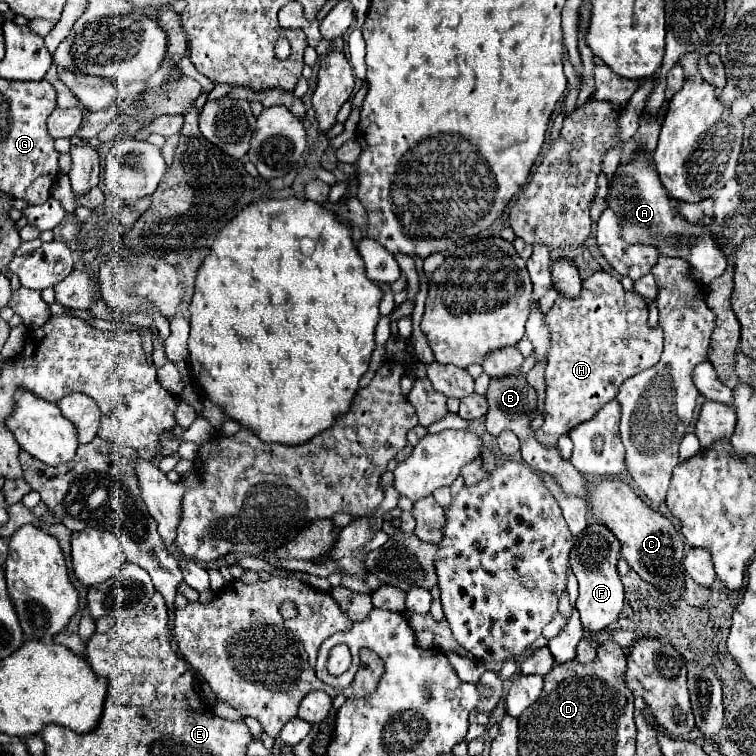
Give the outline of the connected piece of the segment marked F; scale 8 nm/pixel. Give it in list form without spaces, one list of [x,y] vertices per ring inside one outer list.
[[[600,522],[586,526],[586,530],[576,536],[572,552],[570,552],[570,568],[578,578],[580,596],[576,600],[576,610],[580,614],[582,626],[588,632],[600,632],[608,624],[616,622],[622,606],[624,606],[624,590],[620,582],[620,574],[616,570],[616,562],[620,558],[620,542],[618,538]]]

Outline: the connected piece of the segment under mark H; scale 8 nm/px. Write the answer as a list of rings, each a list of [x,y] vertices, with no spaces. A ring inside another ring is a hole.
[[[594,272],[592,276],[588,276],[588,278],[584,280],[584,284],[582,284],[582,294],[580,294],[580,298],[570,300],[570,298],[558,296],[558,300],[554,302],[554,306],[552,306],[550,312],[546,314],[546,324],[550,326],[550,354],[548,354],[548,364],[546,364],[546,398],[544,398],[544,404],[546,404],[546,406],[544,406],[544,422],[542,422],[542,426],[536,430],[536,438],[538,438],[540,442],[554,446],[562,434],[568,434],[574,426],[578,426],[578,424],[590,420],[604,404],[612,402],[612,400],[616,398],[618,388],[620,388],[620,384],[622,384],[624,380],[628,380],[630,376],[636,376],[638,372],[642,372],[642,370],[646,370],[646,368],[652,368],[652,366],[660,360],[660,354],[662,354],[662,330],[660,330],[660,328],[654,328],[654,330],[648,328],[646,320],[648,320],[648,306],[646,306],[646,302],[644,302],[636,292],[624,290],[622,284],[620,284],[612,274],[608,274],[608,272]]]

